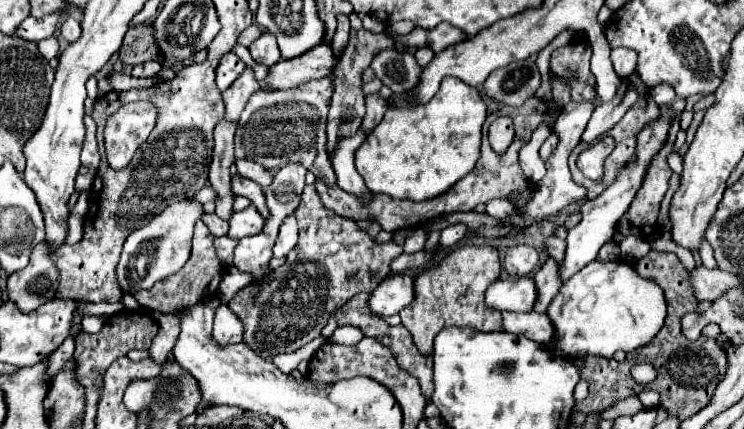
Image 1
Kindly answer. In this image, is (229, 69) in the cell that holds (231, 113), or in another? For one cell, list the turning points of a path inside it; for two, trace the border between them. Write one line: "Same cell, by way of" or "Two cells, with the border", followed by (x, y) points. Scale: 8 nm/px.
Two cells, with the border (222, 93), (225, 90), (227, 90), (227, 88), (229, 88), (231, 84), (233, 84), (233, 82), (239, 77), (239, 74), (243, 72), (246, 66)

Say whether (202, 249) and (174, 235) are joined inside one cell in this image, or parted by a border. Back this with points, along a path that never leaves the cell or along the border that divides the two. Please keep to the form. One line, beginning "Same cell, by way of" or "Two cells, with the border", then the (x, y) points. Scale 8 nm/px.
Two cells, with the border (161, 281), (175, 275), (187, 263), (191, 255), (195, 226), (198, 221), (202, 221)

